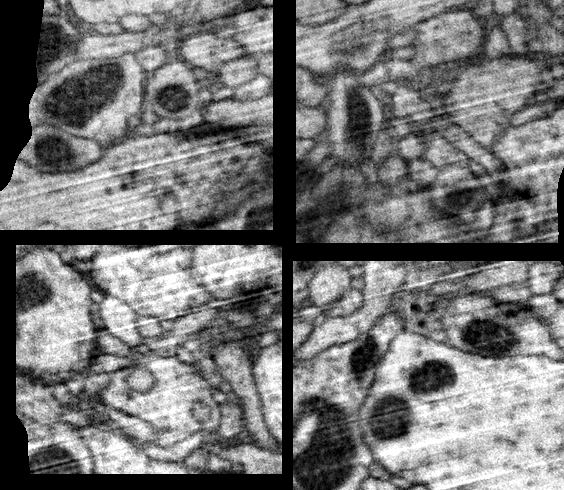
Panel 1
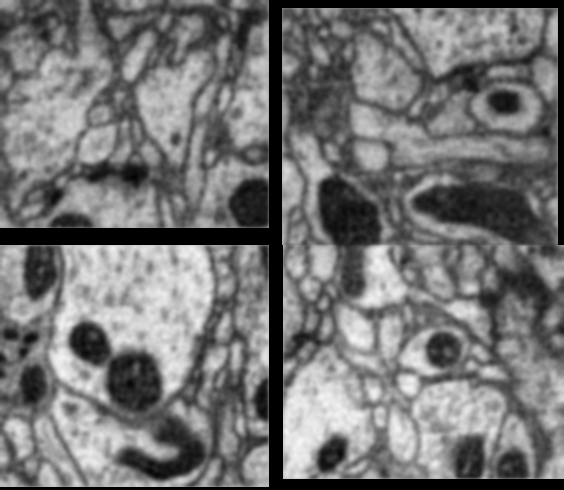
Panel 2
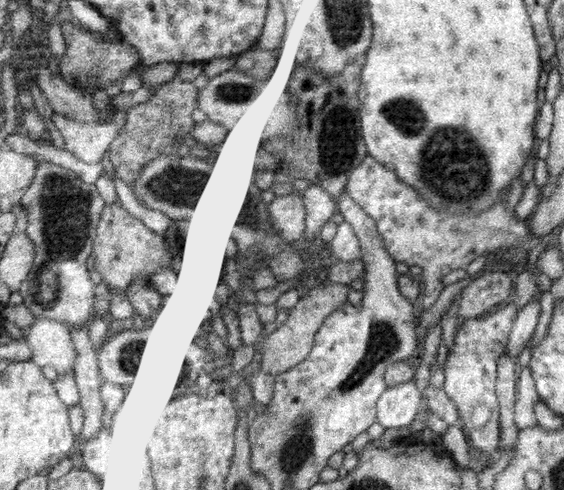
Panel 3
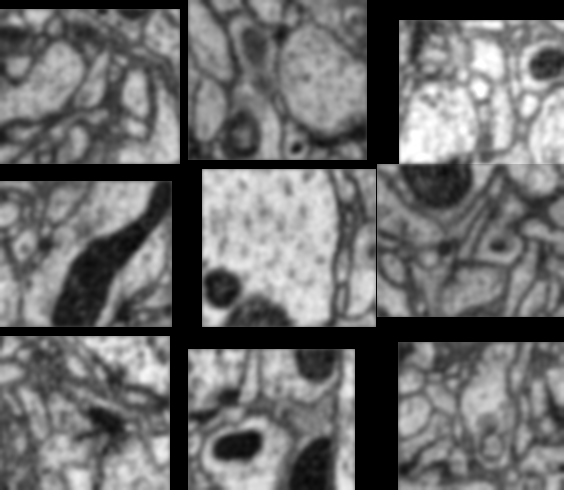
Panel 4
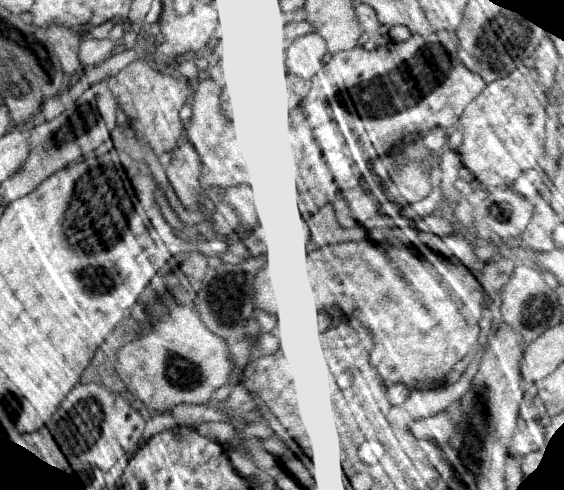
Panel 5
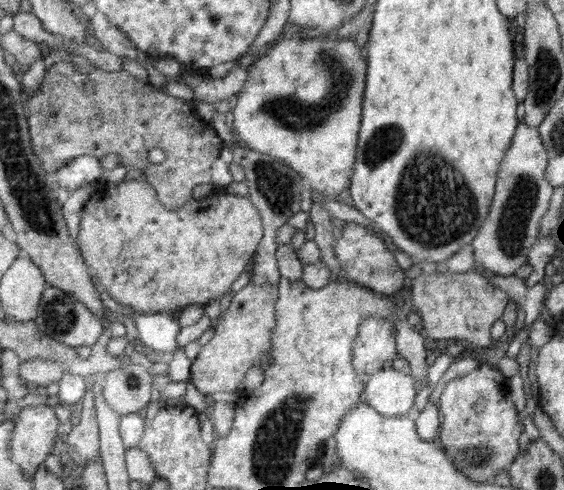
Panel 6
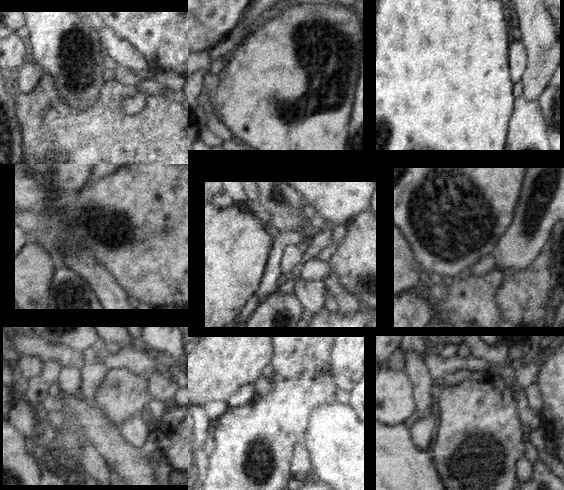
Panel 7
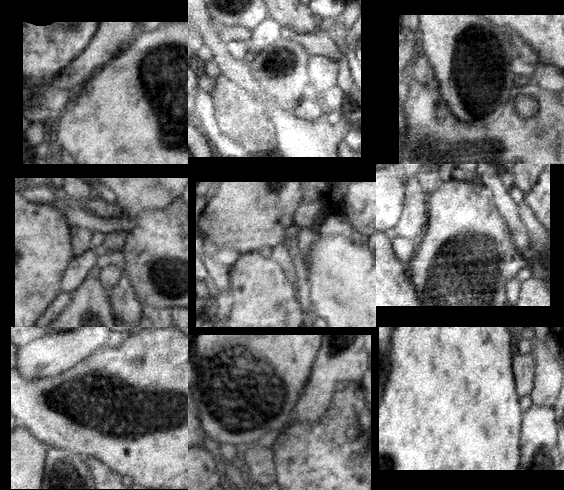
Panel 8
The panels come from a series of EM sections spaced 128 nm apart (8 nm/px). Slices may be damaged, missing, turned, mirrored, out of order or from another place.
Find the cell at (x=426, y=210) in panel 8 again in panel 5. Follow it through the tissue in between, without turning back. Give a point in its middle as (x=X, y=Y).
(x=355, y=105)

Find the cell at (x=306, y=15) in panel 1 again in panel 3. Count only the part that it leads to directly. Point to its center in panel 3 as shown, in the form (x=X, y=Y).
(x=18, y=258)

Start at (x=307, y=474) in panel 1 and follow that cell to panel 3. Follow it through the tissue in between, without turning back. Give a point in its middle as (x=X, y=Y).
(x=443, y=243)

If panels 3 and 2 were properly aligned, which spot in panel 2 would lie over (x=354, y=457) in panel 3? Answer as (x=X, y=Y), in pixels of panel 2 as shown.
(x=56, y=194)

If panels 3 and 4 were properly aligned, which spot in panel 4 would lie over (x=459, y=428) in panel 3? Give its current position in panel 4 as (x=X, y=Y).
(x=469, y=437)

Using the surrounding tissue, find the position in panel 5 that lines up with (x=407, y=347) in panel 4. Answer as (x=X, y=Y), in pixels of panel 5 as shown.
(x=218, y=119)

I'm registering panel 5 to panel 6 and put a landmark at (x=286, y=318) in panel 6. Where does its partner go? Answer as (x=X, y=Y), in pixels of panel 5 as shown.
(x=331, y=181)

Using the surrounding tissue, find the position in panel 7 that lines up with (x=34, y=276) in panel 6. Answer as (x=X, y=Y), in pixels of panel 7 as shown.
(x=49, y=258)

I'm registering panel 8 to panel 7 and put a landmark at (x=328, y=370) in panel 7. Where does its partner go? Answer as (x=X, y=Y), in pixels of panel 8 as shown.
(x=348, y=216)

